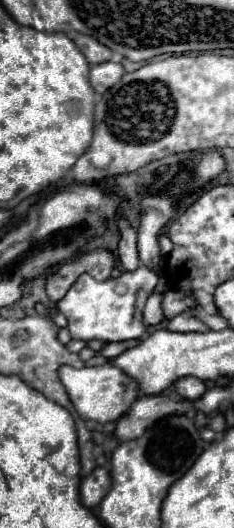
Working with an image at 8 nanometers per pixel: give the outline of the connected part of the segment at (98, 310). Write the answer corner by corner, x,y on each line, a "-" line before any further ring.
139,266
133,272
123,272
119,278
109,278
105,282
97,282
89,274
81,274
77,282
69,288
69,292
55,304
59,312
67,318
67,328
71,338
75,340
103,340
103,342
123,342
123,340
139,340
147,326
143,324
143,308
147,296
155,290
159,280
159,272

